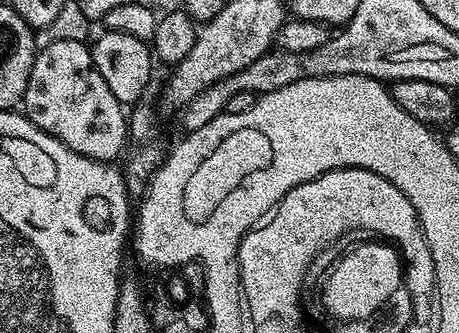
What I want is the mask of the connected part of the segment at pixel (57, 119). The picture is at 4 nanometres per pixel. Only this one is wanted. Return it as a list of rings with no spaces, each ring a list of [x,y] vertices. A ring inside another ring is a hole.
[[[57,38],[40,47],[37,59],[33,61],[31,76],[27,80],[27,88],[23,99],[23,113],[43,132],[55,136],[67,148],[79,152],[88,158],[109,164],[121,154],[125,141],[130,141],[129,120],[127,110],[122,102],[115,98],[114,93],[99,74],[99,70],[92,62],[92,52],[88,45],[77,38]]]

